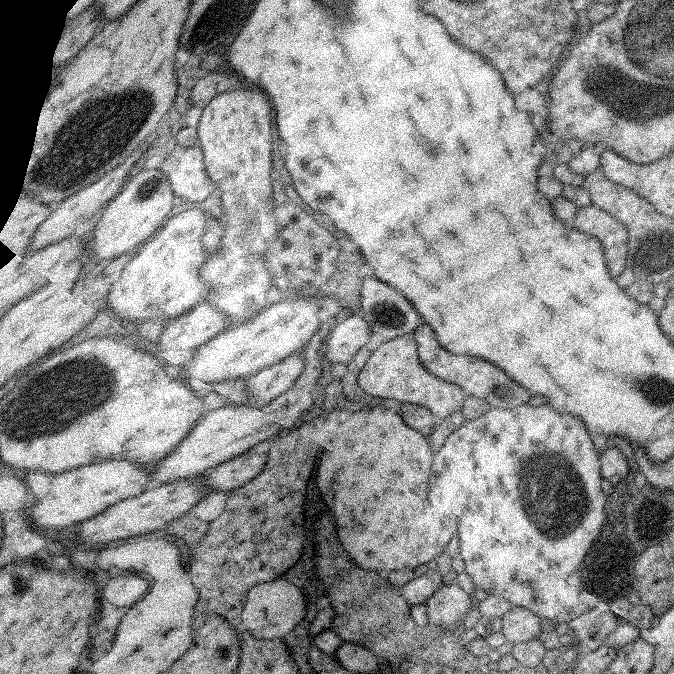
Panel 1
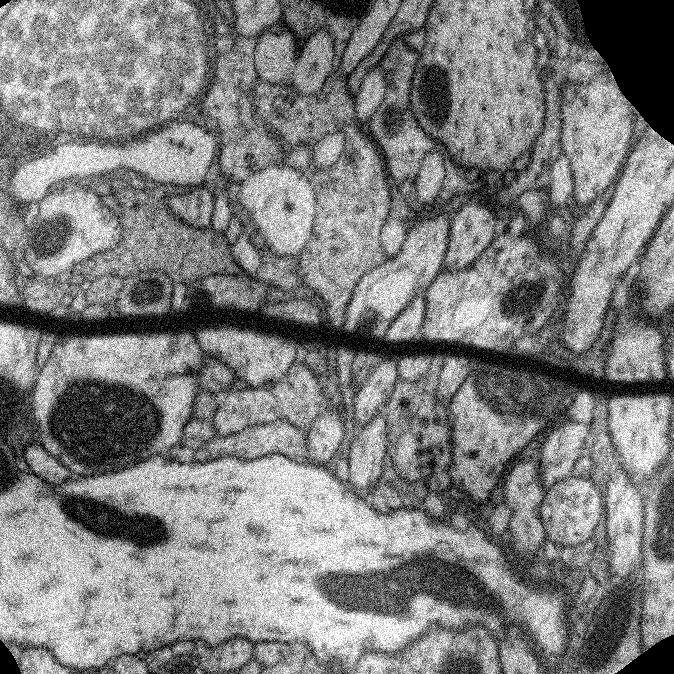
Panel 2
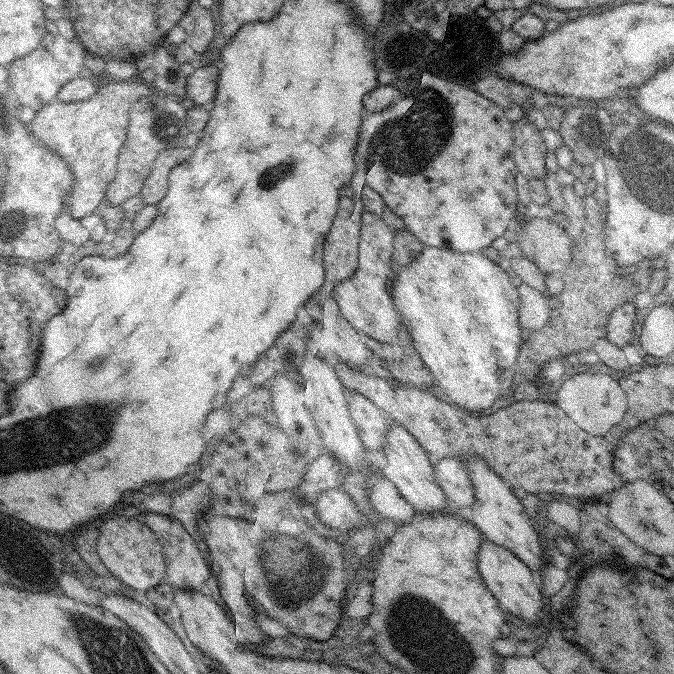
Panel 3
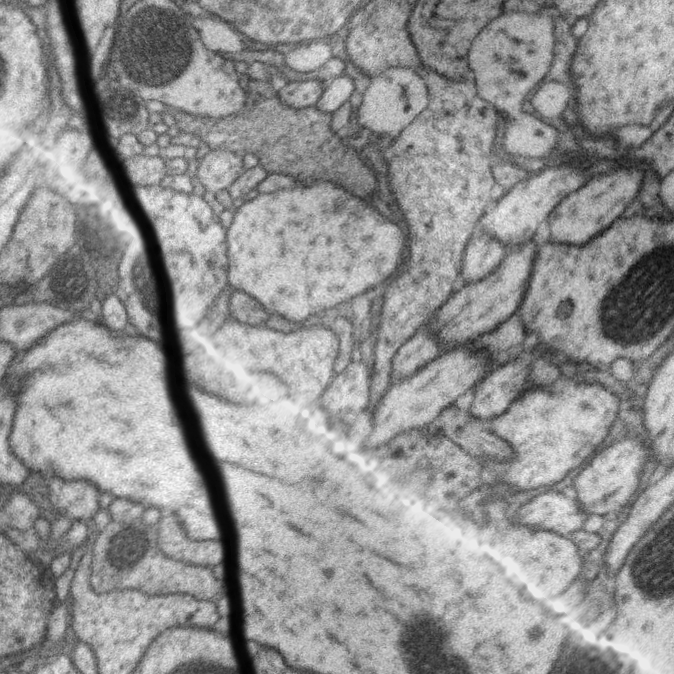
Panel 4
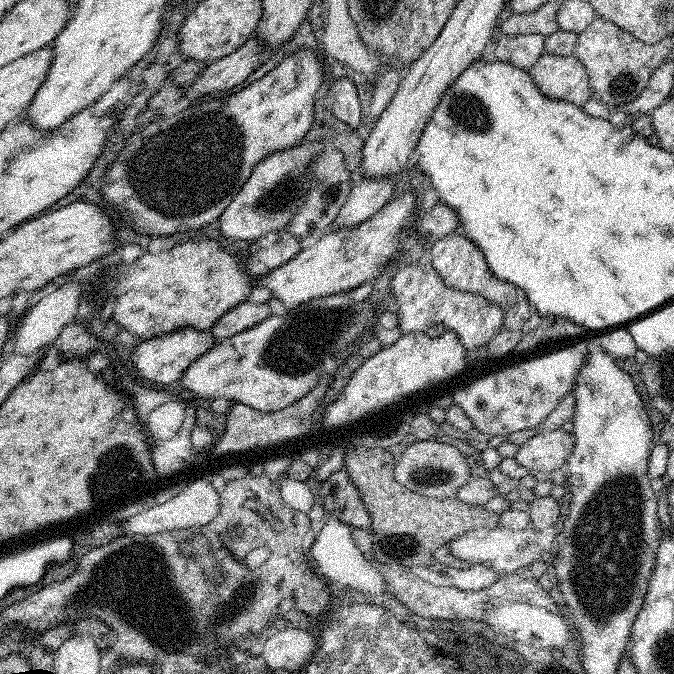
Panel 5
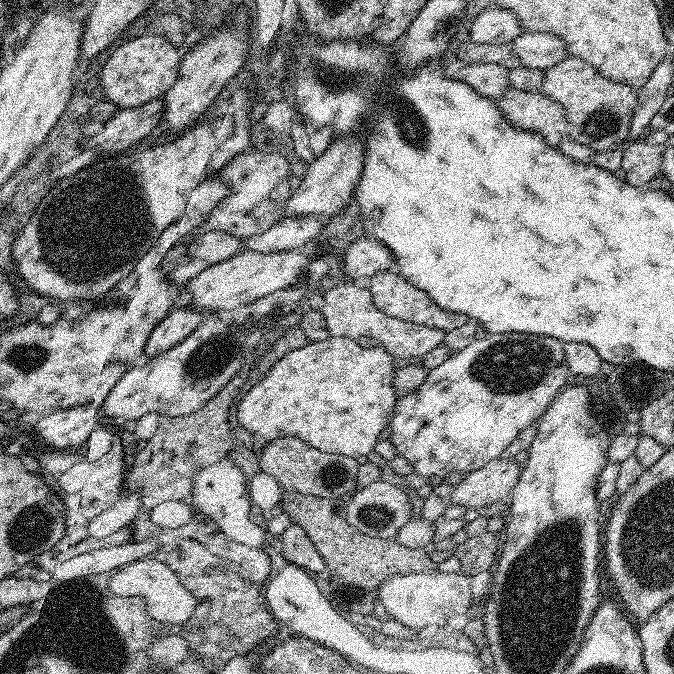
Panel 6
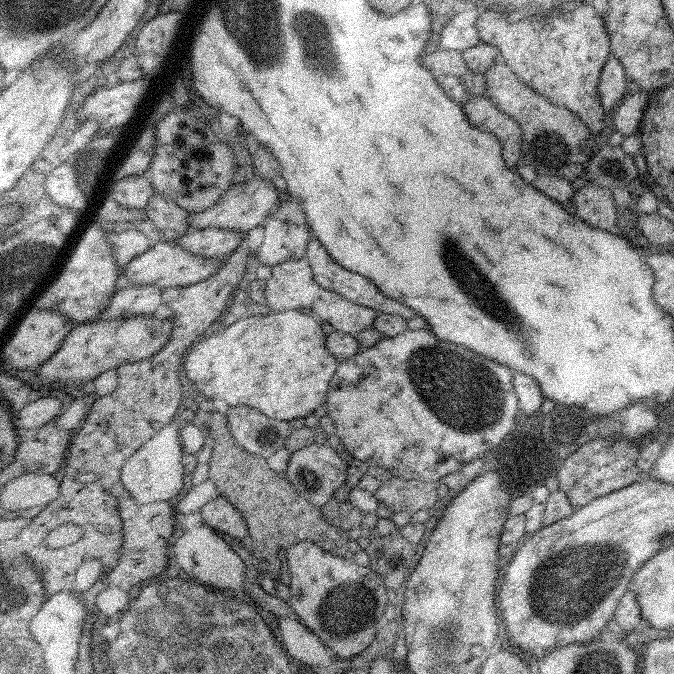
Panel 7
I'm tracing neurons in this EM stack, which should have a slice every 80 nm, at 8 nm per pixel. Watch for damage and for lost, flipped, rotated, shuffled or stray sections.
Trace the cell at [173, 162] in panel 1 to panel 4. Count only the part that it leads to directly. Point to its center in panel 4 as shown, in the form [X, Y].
[550, 510]

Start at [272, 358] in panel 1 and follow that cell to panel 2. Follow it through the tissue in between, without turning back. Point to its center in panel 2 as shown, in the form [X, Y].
[367, 447]

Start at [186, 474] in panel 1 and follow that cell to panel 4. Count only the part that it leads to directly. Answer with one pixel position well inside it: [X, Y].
[470, 311]

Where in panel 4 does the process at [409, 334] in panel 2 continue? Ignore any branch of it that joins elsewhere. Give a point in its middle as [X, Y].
[482, 254]

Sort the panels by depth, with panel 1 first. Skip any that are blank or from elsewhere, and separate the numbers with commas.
1, 4, 3, 7, 2, 6, 5

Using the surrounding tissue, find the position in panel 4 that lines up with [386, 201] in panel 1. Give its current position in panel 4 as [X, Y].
[369, 536]

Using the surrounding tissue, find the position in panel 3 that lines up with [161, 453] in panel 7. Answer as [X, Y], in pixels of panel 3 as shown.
[570, 392]

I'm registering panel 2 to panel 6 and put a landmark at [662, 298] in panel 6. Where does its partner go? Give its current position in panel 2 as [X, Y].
[28, 575]

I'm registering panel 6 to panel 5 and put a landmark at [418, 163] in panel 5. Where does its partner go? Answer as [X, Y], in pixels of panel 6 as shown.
[376, 194]

